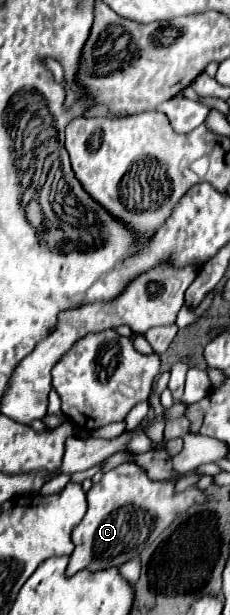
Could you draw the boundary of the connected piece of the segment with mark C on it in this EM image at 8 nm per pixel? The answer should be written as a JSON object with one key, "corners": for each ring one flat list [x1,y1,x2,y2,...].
{"corners":[[123,463,113,471,107,471,87,493,89,509,85,519,71,533,75,551,69,559,67,575,71,577,81,569,101,571,127,563,137,557,139,551,147,547,147,543,151,543,179,511,187,511,191,503,205,503,205,493,195,487,189,487,183,493,175,493,173,489,173,483,151,481,135,463]]}

